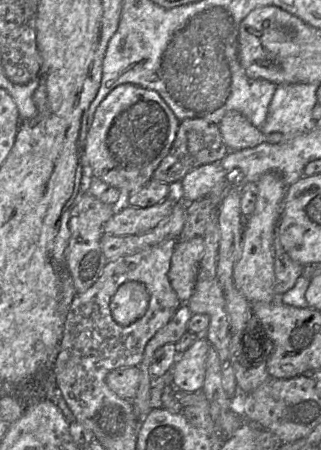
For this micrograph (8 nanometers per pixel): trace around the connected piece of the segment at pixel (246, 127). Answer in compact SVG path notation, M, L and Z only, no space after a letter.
M236 111L226 113L219 122L218 128L230 151L253 148L265 142L265 136L261 131Z

